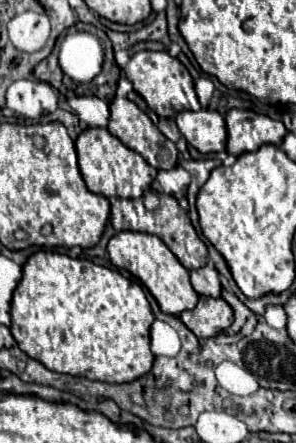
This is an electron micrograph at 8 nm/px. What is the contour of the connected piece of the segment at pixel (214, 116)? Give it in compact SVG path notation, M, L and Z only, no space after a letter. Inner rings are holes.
M185 110L177 114L177 126L179 132L185 136L185 140L201 154L225 150L227 130L225 130L225 120L219 112Z

